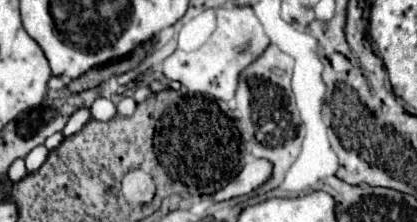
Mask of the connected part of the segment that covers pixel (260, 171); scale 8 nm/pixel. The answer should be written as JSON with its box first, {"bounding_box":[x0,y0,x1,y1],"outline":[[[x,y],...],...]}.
{"bounding_box":[213,158,273,202],"outline":[[[265,158],[253,160],[253,162],[245,164],[245,168],[239,172],[239,176],[231,184],[227,184],[227,188],[223,188],[223,192],[213,194],[213,198],[219,202],[219,200],[235,198],[235,196],[245,196],[245,194],[257,190],[259,186],[263,186],[271,176],[273,176],[273,164],[269,160],[265,160]]]}

